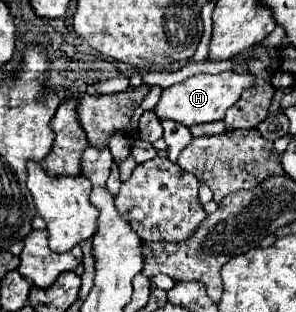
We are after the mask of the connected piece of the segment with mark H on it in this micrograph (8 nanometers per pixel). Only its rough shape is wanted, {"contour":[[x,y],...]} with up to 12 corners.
{"contour":[[235,70],[165,88],[155,114],[183,126],[223,120],[255,84]]}

